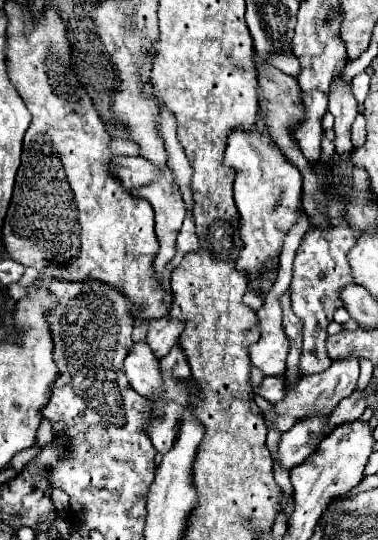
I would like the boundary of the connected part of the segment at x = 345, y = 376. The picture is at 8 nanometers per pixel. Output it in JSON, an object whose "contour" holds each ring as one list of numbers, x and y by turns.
{"contour":[[350,352,346,358,338,358,332,362,332,366,320,374,310,374,310,376,302,376,298,386,294,388,294,394,290,392,282,402,274,404,274,410,278,414,278,422,276,428,280,432,290,430,296,420,306,418,306,416,314,416,314,414,328,414,336,408,336,404,346,398,348,394,354,392,356,382,358,382,358,374,360,374,360,358]]}

